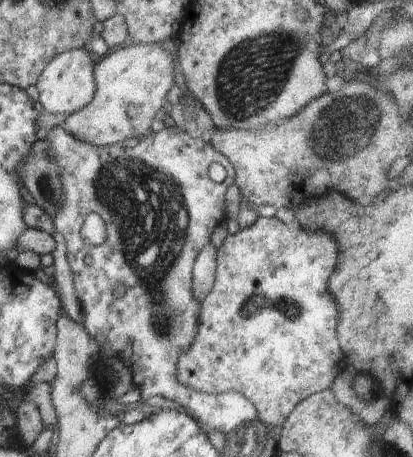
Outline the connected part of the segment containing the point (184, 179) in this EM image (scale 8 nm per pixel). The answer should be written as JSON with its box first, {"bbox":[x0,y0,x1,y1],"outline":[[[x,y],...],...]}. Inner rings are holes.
{"bbox":[46,126,257,436],"outline":[[[180,126],[178,127],[165,127],[160,132],[152,133],[150,136],[140,138],[139,143],[132,147],[122,147],[120,145],[106,145],[106,146],[96,146],[86,141],[75,138],[73,134],[69,132],[64,127],[54,127],[46,138],[49,144],[49,157],[55,160],[55,163],[59,166],[60,176],[61,176],[61,189],[63,190],[63,204],[59,207],[57,215],[53,218],[55,230],[62,234],[65,245],[67,246],[67,259],[73,274],[73,283],[75,288],[76,296],[78,297],[80,304],[80,312],[83,314],[83,325],[95,340],[105,347],[108,346],[113,352],[113,356],[120,356],[122,354],[122,349],[120,344],[126,344],[126,340],[130,338],[134,342],[132,346],[132,354],[126,354],[130,359],[131,377],[134,387],[140,388],[141,398],[149,399],[152,396],[162,396],[162,398],[169,398],[182,406],[187,408],[187,413],[194,417],[196,422],[201,426],[202,430],[209,436],[209,432],[213,430],[222,431],[224,434],[228,433],[230,430],[238,429],[241,424],[246,424],[246,422],[252,422],[257,418],[257,410],[255,406],[241,394],[234,391],[226,391],[225,393],[211,394],[195,391],[193,388],[184,387],[177,381],[177,358],[180,353],[187,351],[189,346],[192,344],[196,333],[198,332],[198,327],[200,323],[200,312],[199,312],[199,302],[194,298],[193,293],[193,266],[195,260],[197,259],[199,250],[205,245],[210,243],[210,238],[212,238],[212,233],[214,228],[218,226],[222,221],[226,220],[225,216],[225,194],[228,187],[235,182],[235,168],[233,164],[222,154],[216,152],[212,148],[212,145],[207,141],[206,137],[193,137],[190,136],[186,131],[184,131]],[[213,162],[222,164],[227,172],[226,179],[221,183],[216,183],[212,181],[212,178],[208,175],[208,168]],[[90,213],[96,213],[102,220],[104,220],[106,229],[106,240],[98,246],[87,243],[81,235],[81,228],[84,224],[84,219]],[[119,285],[125,286],[125,291],[123,296],[117,293],[117,287]],[[130,328],[130,332],[136,332],[138,336],[132,338],[132,334],[128,336],[126,330]]]}

